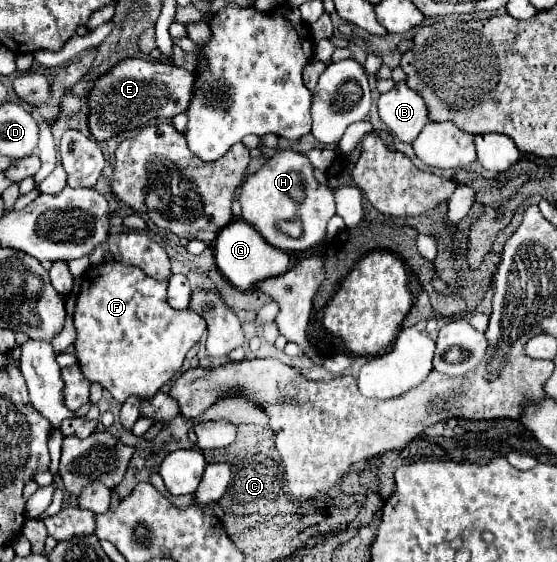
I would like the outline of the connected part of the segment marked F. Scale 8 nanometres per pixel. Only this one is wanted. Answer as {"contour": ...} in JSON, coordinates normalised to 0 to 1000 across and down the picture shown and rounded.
{"contour":[[[203,461],[163,472],[149,486],[131,568],[138,589],[131,617],[149,667],[192,692],[214,717],[235,703],[282,699],[325,657],[336,625],[368,589],[357,557],[303,546],[300,500],[271,500],[253,479]]]}

